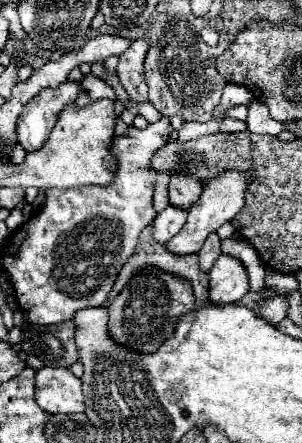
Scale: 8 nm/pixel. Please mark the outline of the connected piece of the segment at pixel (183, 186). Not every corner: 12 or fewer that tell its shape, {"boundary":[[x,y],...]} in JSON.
{"boundary":[[170,172],[170,204],[188,210],[202,184],[184,172]]}

